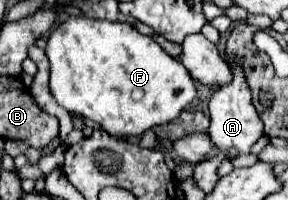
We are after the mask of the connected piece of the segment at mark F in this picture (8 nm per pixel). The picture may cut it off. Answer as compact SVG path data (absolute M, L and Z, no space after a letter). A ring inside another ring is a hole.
M69 17L51 33L45 53L51 63L49 87L55 101L69 113L93 119L117 141L129 141L155 125L171 123L197 95L183 63L127 23Z

